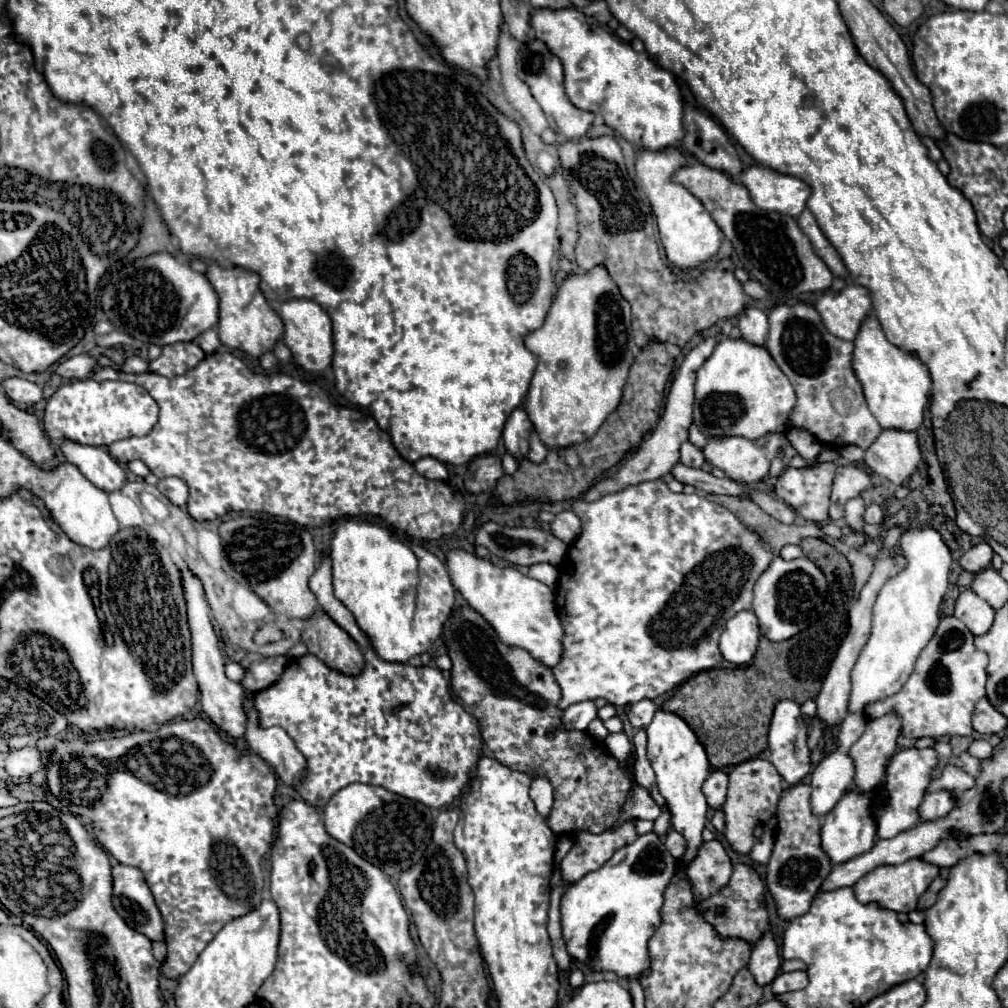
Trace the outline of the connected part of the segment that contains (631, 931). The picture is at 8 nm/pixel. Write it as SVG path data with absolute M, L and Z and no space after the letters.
M653 832L619 848L599 870L567 886L561 898L561 926L571 958L589 964L595 972L613 972L617 978L639 980L649 974L647 942L661 924L663 892L673 878L677 860Z

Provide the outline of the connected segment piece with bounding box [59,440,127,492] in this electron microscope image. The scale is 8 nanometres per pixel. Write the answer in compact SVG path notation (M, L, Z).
M65 440L59 446L63 450L65 460L75 464L81 470L81 474L97 488L105 492L115 492L125 486L125 470L111 458L111 454L105 448L83 446L71 440Z

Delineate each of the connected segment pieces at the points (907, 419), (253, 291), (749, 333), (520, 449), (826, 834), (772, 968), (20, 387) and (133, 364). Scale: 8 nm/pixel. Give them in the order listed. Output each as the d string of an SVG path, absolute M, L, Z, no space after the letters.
M869 316L863 322L855 338L853 370L863 386L867 406L881 424L881 428L915 432L923 426L923 416L929 404L929 390L931 390L929 370L915 352L907 352L891 344L885 338L885 332L875 316Z
M209 264L207 278L219 296L217 332L219 332L221 342L229 348L243 350L243 352L257 356L257 358L263 352L273 350L273 344L283 334L283 324L281 324L281 318L277 316L277 312L265 300L261 288L259 288L259 276L247 268L241 268L241 266L221 268L219 264Z
M747 308L741 318L739 318L739 330L743 340L747 340L749 344L755 346L763 346L765 338L767 338L767 330L769 330L769 322L767 322L767 314L759 308Z
M517 408L509 420L505 422L503 428L503 442L505 442L505 450L515 456L517 462L521 462L523 458L527 458L527 450L529 450L529 434L531 434L533 426L525 414L523 408Z
M847 792L839 804L823 818L823 828L821 828L821 848L829 856L831 864L841 864L851 860L853 856L859 856L873 848L875 844L875 820L871 814L871 806L875 800L875 792L869 794L859 794L859 792Z
M765 934L765 936L755 944L747 968L751 970L751 974L755 976L755 980L757 980L759 986L771 984L773 978L779 974L781 958L779 958L777 944L775 944L775 940L773 940L771 934Z
M9 378L3 382L3 390L7 392L7 396L17 402L17 404L25 404L25 406L35 406L41 398L43 392L37 384L23 380L23 378Z
M129 356L125 358L125 362L119 366L121 372L129 372L129 374L143 374L149 370L149 362L139 358L139 356Z

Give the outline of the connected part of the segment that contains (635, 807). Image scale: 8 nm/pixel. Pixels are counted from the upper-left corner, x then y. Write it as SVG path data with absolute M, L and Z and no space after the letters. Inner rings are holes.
M633 784L627 802L621 808L620 817L612 828L618 828L629 818L643 818L643 820L655 820L657 818L657 804L653 802L651 794L637 784Z

